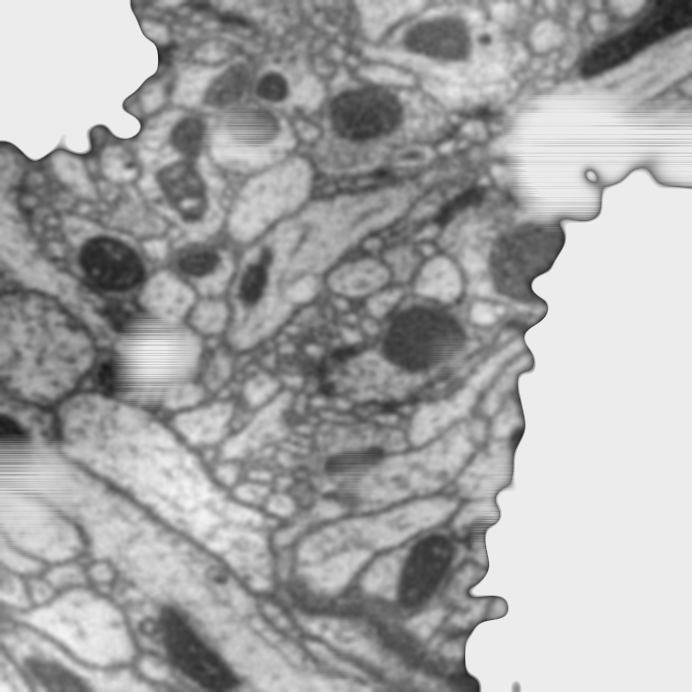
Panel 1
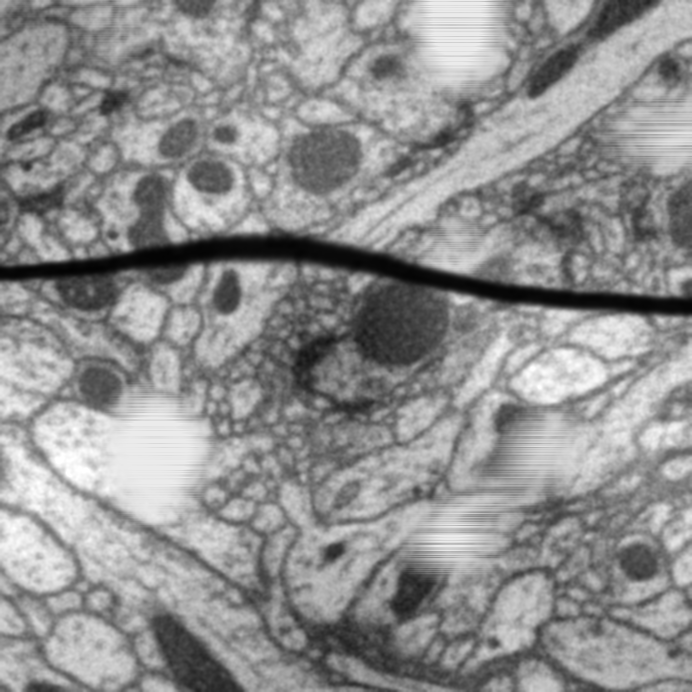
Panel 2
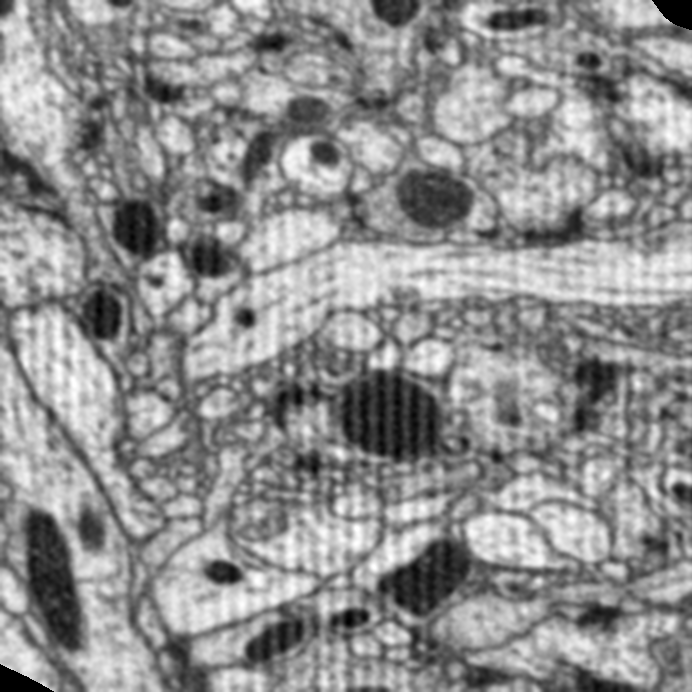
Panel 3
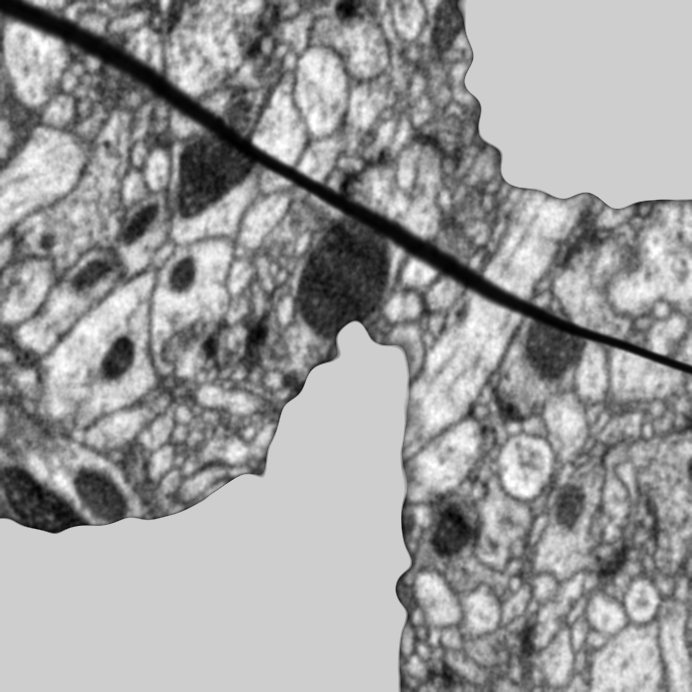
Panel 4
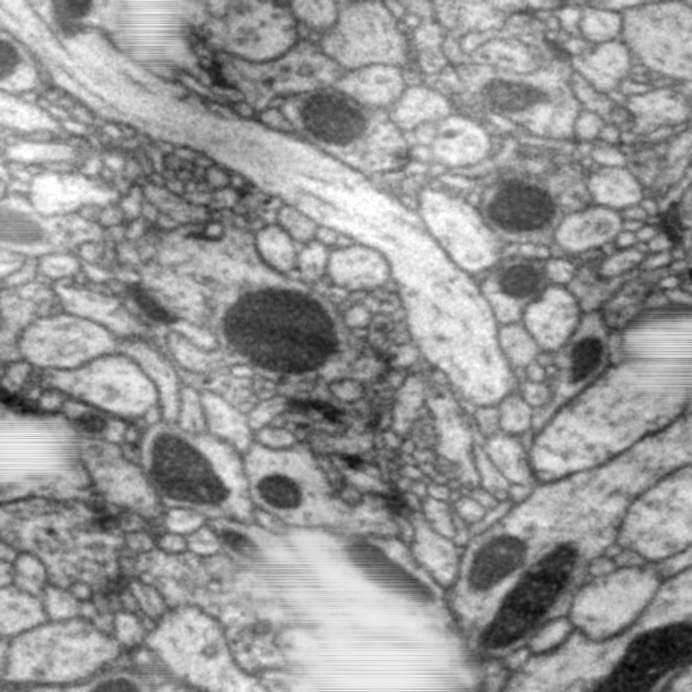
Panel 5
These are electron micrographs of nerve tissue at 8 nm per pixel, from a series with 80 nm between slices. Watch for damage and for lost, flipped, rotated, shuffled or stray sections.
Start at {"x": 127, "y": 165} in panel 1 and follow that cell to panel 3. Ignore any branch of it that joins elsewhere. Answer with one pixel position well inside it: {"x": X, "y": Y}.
{"x": 175, "y": 138}

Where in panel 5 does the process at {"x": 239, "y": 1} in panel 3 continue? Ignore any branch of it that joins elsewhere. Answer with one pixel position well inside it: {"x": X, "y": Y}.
{"x": 597, "y": 27}

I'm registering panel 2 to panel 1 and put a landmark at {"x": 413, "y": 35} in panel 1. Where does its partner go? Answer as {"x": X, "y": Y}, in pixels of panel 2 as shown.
{"x": 360, "y": 64}

